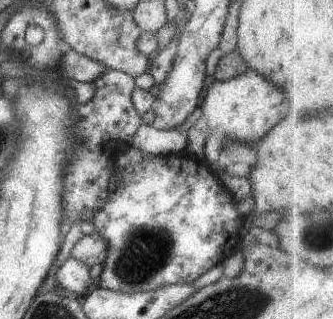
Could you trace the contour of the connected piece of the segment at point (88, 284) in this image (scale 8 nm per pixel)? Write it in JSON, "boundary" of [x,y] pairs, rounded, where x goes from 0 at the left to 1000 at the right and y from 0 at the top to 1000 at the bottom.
{"boundary":[[[222,809],[204,812],[174,840],[171,878],[186,922],[231,934],[243,934],[285,893],[270,840]]]}

